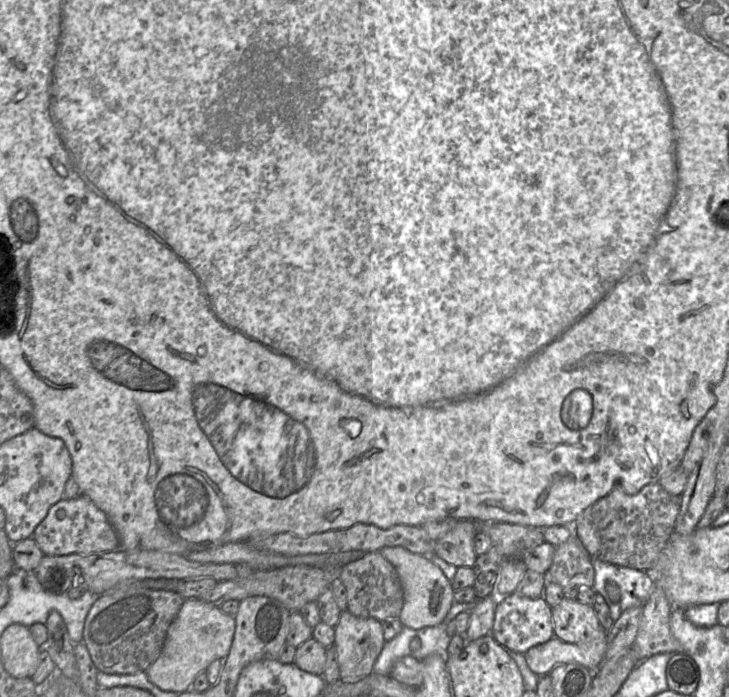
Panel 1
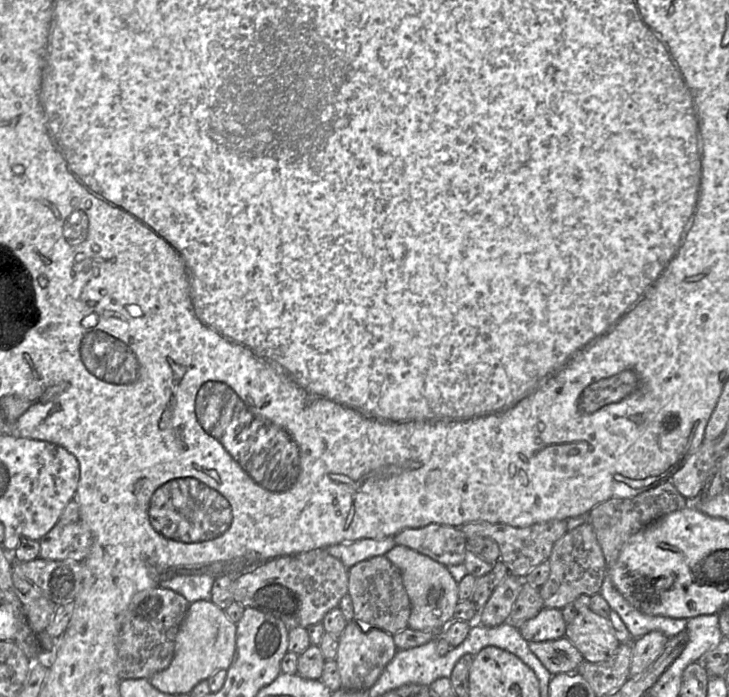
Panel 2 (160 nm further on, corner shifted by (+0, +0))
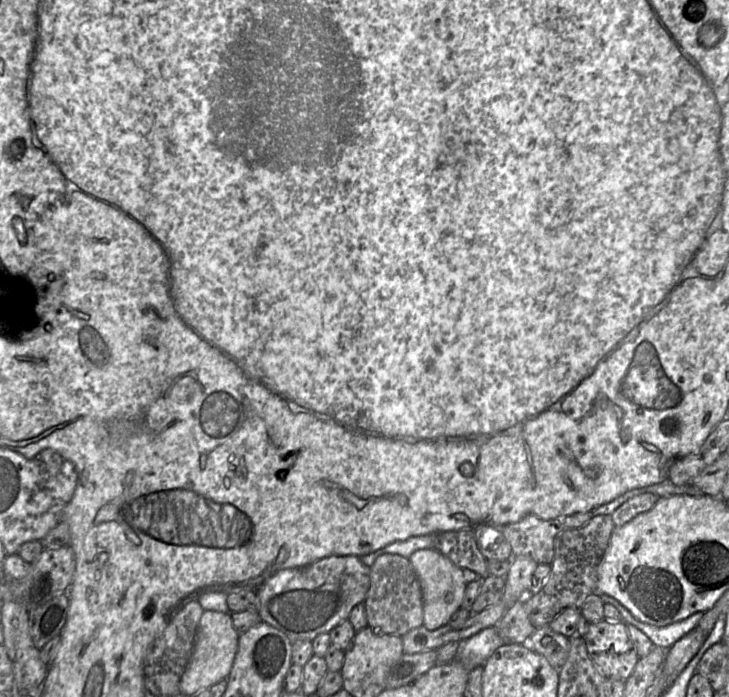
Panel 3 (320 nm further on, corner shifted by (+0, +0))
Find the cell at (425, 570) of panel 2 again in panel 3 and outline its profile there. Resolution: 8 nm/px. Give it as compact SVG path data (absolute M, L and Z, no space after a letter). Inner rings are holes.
M436 549L415 551L409 561L421 584L423 596L423 626L428 630L438 629L449 623L451 616L461 608L467 582L463 569Z

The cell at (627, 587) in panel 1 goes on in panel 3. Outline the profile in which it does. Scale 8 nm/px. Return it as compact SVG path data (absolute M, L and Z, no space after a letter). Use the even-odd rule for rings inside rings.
M599 593L599 596L604 603L613 605L620 612L625 622L637 627L649 637L655 646L658 646L665 651L676 641L695 629L699 620L704 615L704 612L696 612L681 621L666 626L655 626L636 619L629 610L615 598L604 593Z

